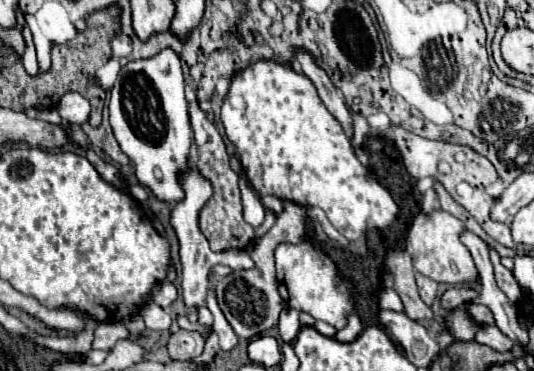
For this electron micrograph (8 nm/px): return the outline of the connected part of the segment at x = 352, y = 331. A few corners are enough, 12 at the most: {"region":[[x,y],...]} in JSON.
{"region":[[354,313],[346,317],[346,327],[336,331],[338,341],[354,341],[362,323]]}

